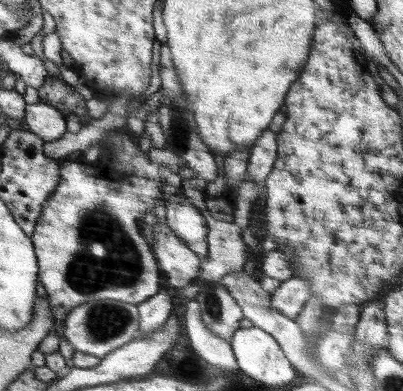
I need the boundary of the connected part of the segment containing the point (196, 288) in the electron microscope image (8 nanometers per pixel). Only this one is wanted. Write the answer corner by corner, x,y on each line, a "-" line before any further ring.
199,269
191,293
198,301
203,323
221,340
230,343
234,333
241,328
239,321
244,317
243,310
220,281
205,282
200,279
202,277
203,272

